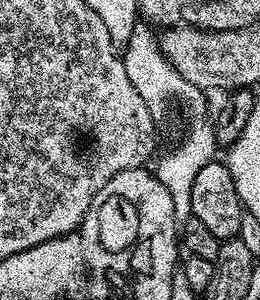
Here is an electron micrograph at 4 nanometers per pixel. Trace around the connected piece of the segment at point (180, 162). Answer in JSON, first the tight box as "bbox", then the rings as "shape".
{"bbox":[122,25,217,223],"shape":[[[137,25],[131,35],[131,39],[122,52],[125,75],[129,83],[137,88],[137,93],[144,99],[146,107],[153,115],[157,123],[163,121],[163,117],[171,107],[173,100],[185,107],[187,115],[187,139],[183,140],[181,147],[163,156],[155,174],[162,186],[169,191],[173,200],[174,217],[176,222],[181,223],[191,217],[193,182],[197,179],[197,172],[211,160],[216,158],[217,146],[213,135],[211,113],[204,100],[206,94],[198,85],[193,85],[185,80],[159,49],[156,34],[152,28]]]}

